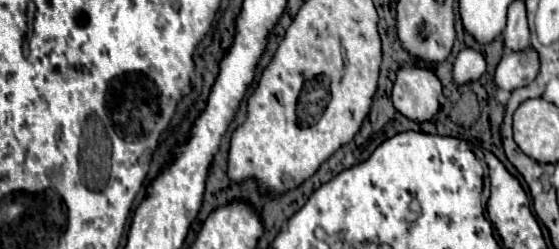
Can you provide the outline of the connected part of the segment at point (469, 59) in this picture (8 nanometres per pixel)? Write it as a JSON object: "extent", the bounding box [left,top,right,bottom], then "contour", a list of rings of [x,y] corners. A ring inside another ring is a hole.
{"extent":[453,47,485,83],"contour":[[[467,47],[463,51],[459,51],[455,65],[453,65],[453,79],[455,83],[469,83],[469,81],[477,81],[481,75],[485,73],[485,57],[483,53]]]}

